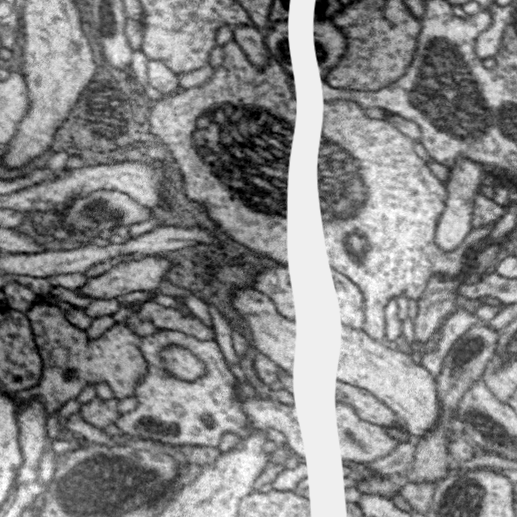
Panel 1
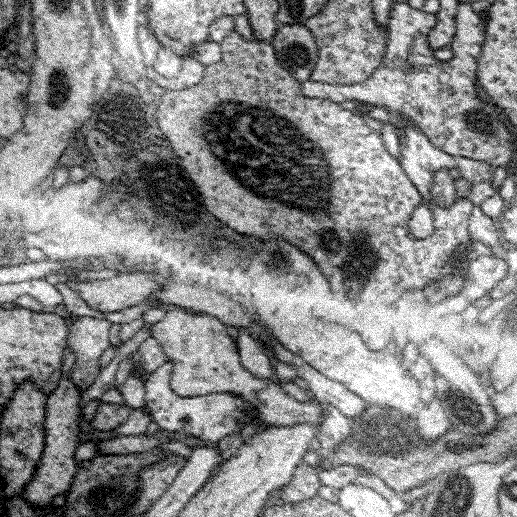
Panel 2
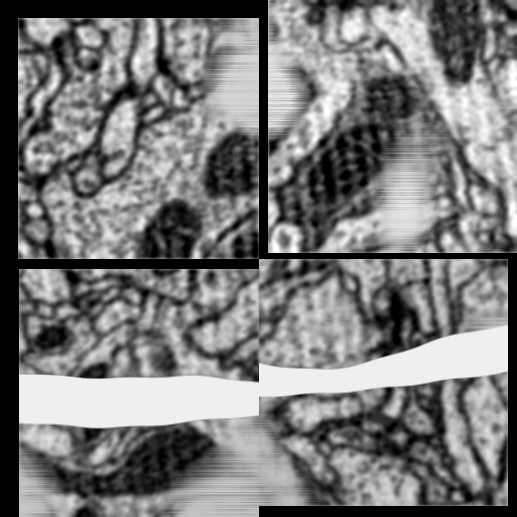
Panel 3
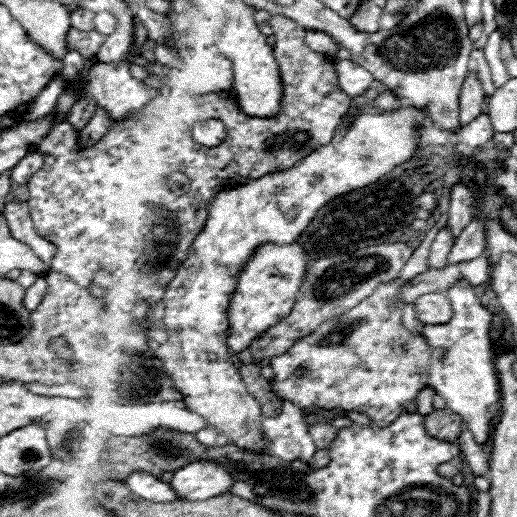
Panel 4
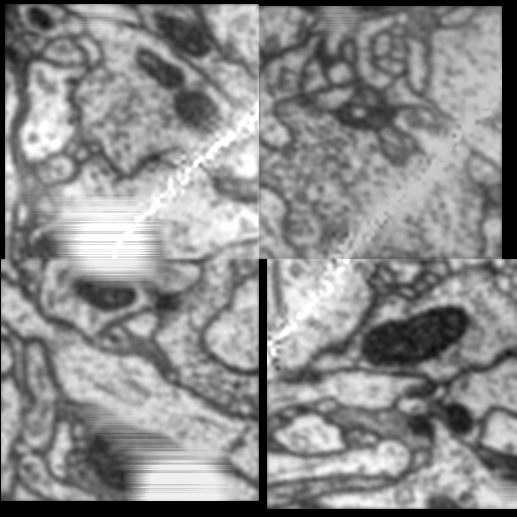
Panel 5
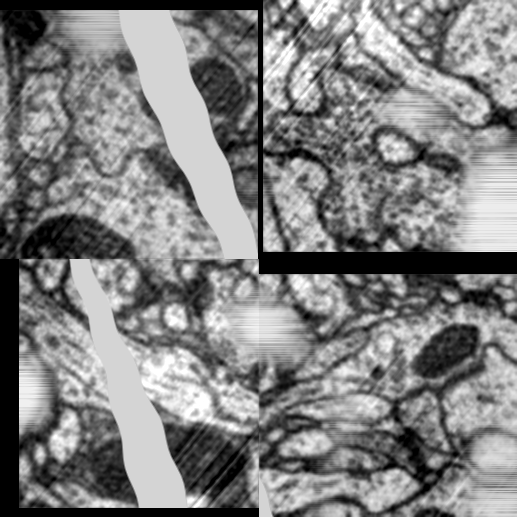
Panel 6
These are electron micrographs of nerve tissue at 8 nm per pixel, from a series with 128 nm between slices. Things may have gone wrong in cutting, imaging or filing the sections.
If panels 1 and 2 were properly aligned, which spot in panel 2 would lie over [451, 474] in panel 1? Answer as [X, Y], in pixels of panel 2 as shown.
[441, 476]

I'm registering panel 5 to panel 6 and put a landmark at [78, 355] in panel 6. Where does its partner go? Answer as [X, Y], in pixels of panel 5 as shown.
[64, 354]

